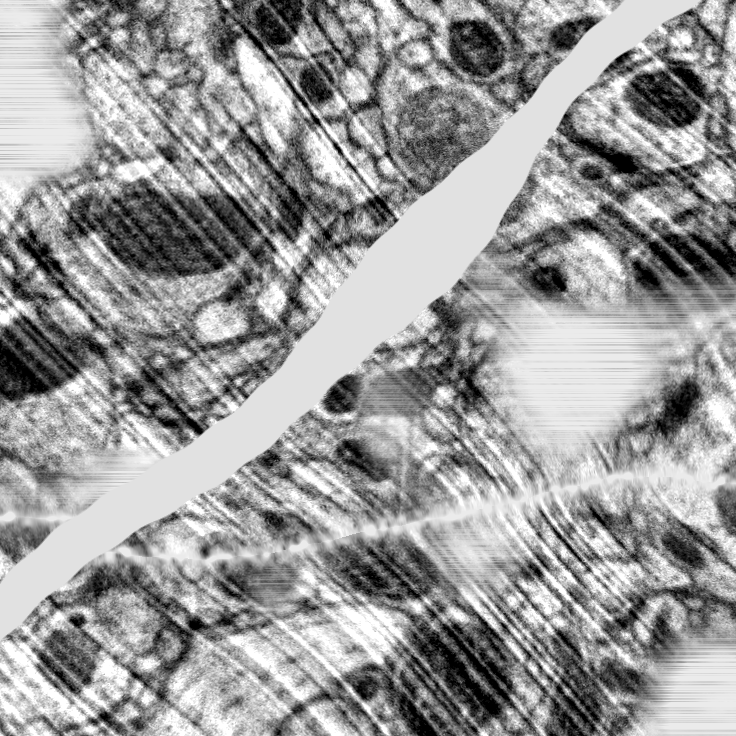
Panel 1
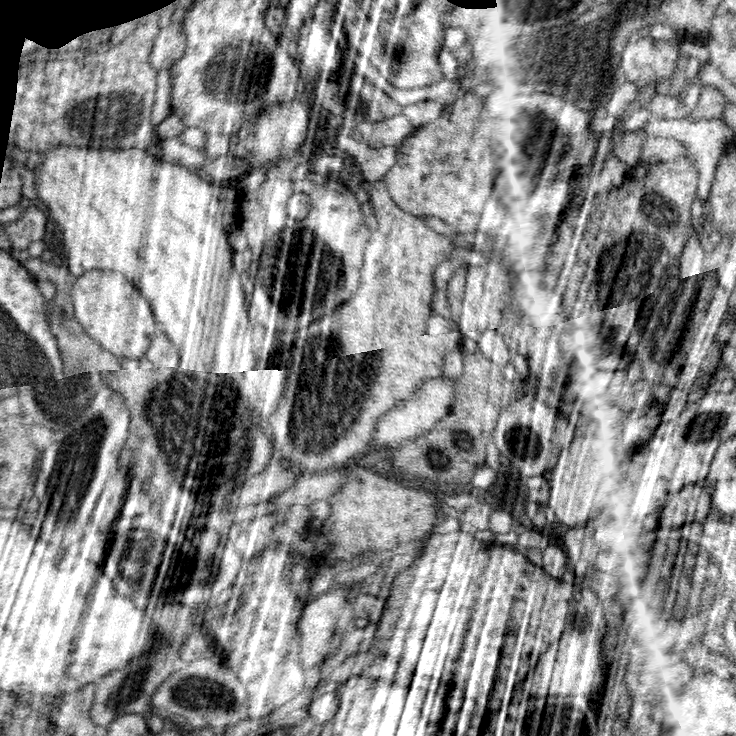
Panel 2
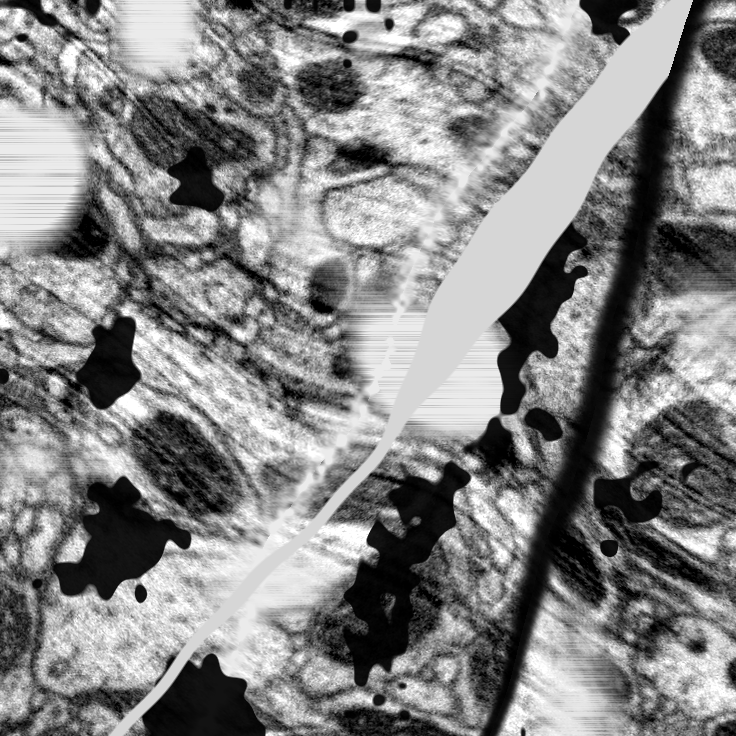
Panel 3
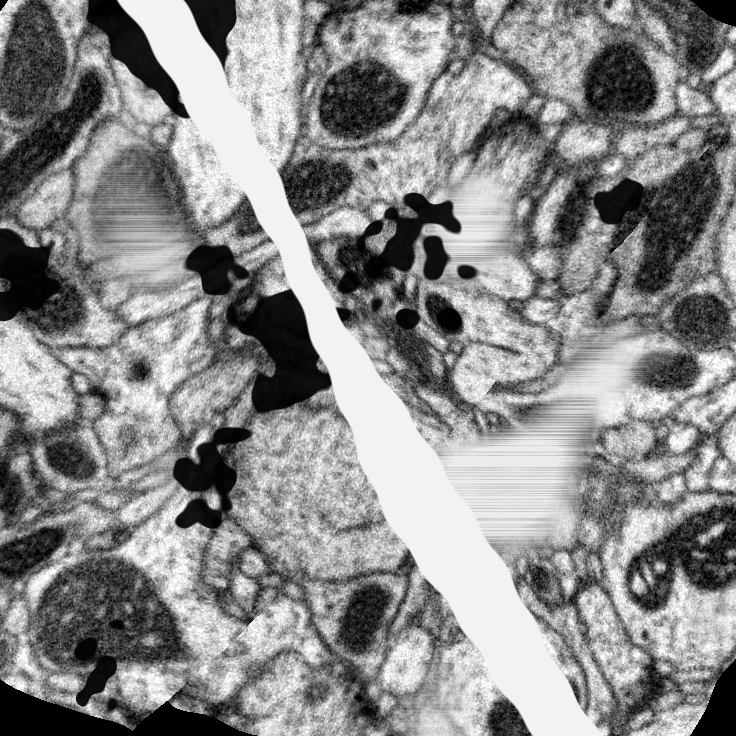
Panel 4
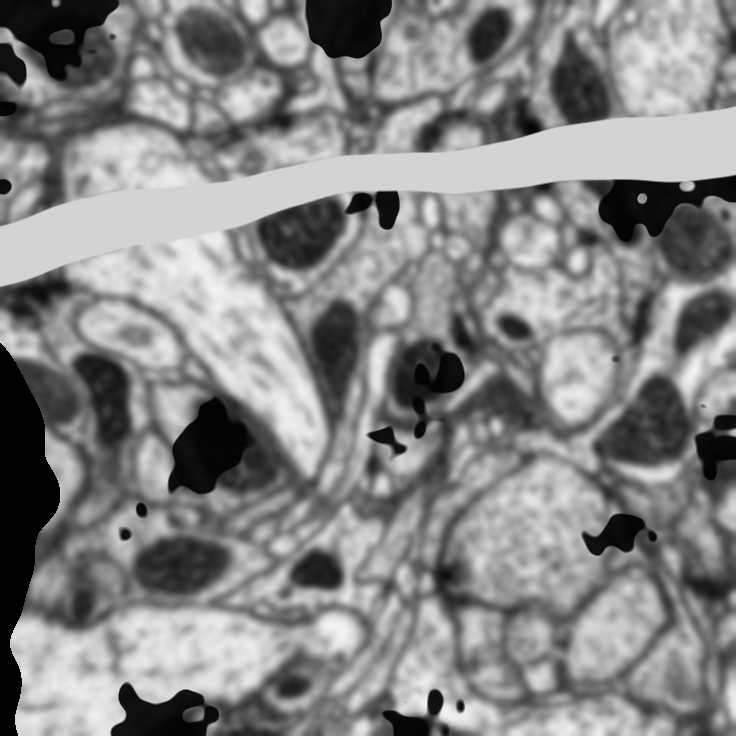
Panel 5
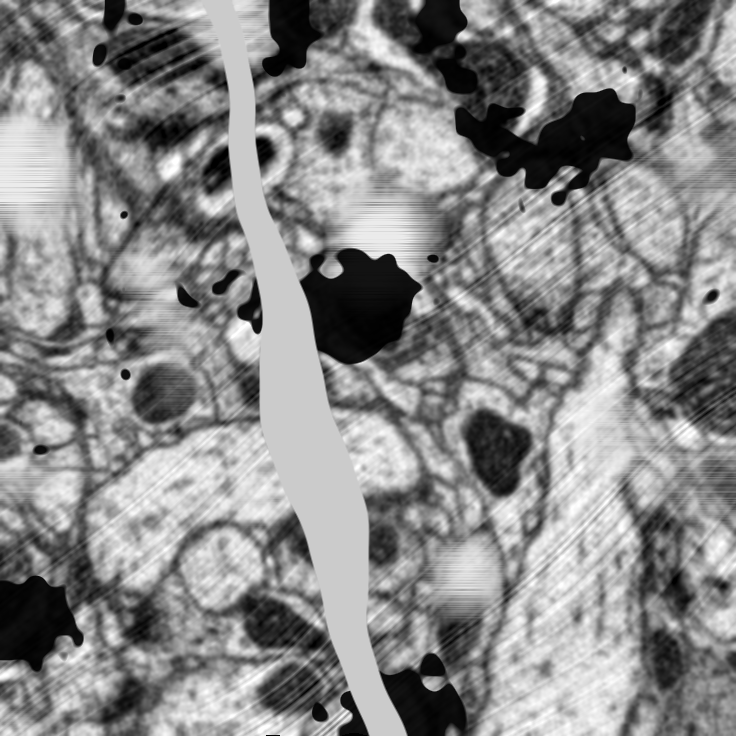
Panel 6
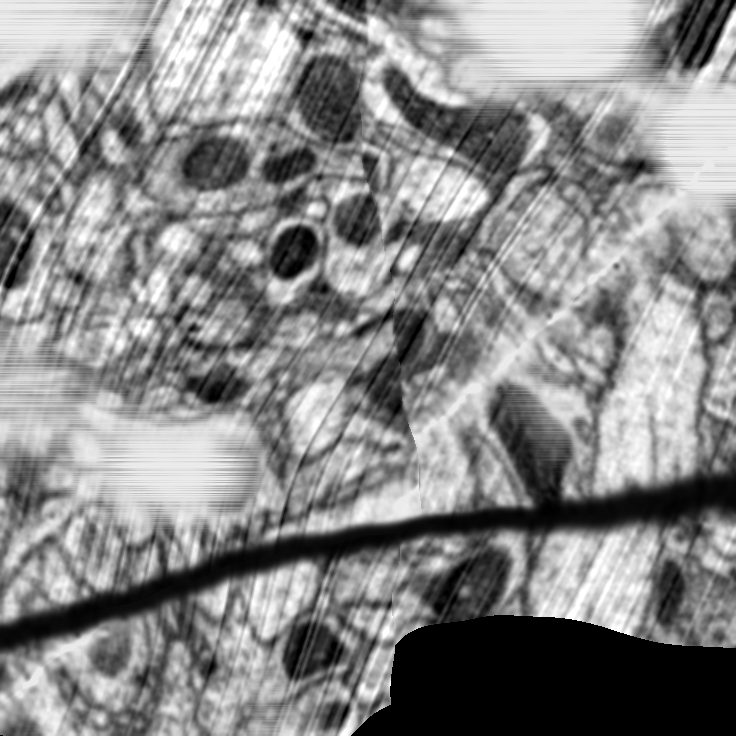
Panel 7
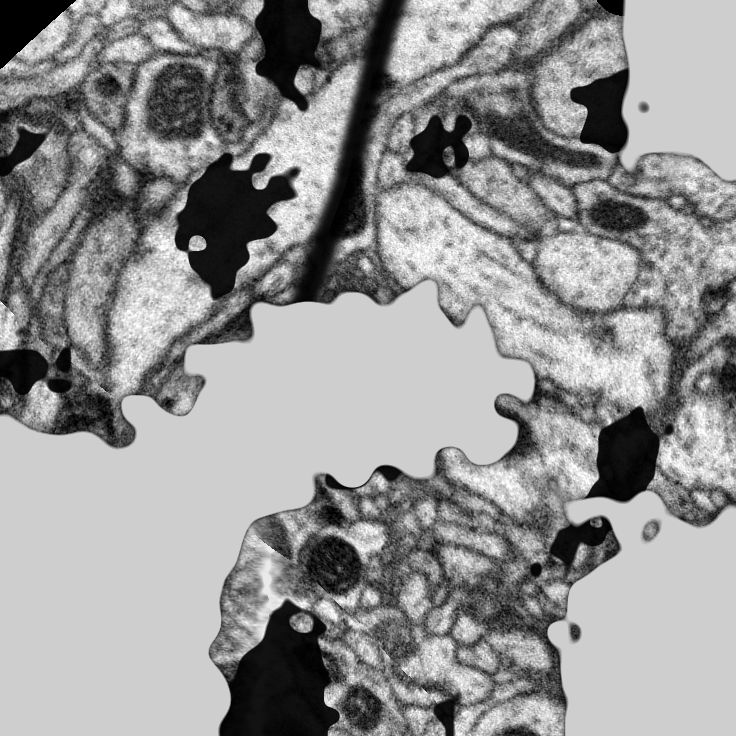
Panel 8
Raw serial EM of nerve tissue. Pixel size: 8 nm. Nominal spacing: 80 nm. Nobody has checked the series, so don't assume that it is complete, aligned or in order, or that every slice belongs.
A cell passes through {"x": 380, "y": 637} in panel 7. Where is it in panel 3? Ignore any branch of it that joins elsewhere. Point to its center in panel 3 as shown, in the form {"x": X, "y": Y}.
{"x": 413, "y": 691}

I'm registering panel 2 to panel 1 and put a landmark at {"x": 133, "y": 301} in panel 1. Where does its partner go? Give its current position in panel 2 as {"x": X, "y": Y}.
{"x": 575, "y": 248}

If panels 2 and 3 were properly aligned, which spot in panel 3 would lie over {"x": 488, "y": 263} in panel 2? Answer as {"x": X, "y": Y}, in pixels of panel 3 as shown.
{"x": 152, "y": 274}

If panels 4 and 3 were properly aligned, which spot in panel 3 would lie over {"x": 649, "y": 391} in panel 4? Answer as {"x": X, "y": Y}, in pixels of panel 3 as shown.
{"x": 382, "y": 89}

